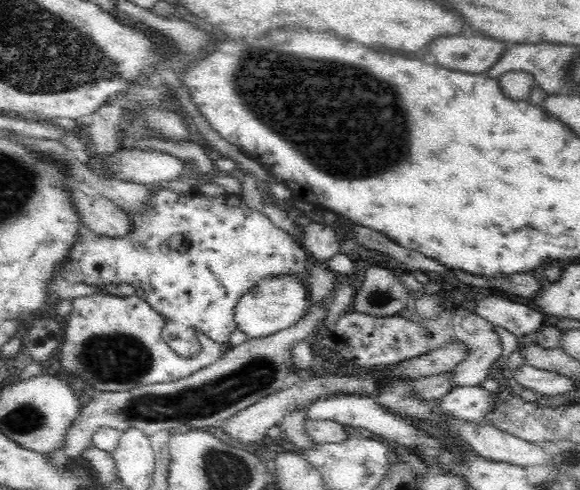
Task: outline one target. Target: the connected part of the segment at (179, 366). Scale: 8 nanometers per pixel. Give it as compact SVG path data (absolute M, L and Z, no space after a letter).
M92 295L73 300L70 317L66 319L64 329L64 343L58 347L55 360L60 364L60 372L74 374L92 385L100 392L130 391L134 387L152 385L152 383L166 383L176 381L189 375L196 374L204 367L217 363L223 357L225 346L216 343L204 333L196 333L201 350L190 359L176 354L162 338L165 319L156 313L154 308L137 295L126 298L112 295Z

